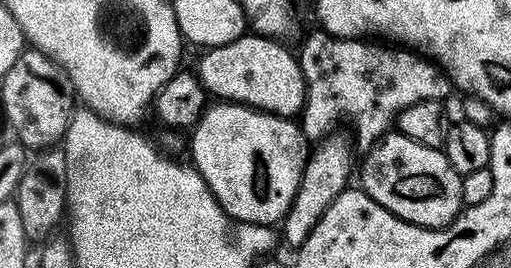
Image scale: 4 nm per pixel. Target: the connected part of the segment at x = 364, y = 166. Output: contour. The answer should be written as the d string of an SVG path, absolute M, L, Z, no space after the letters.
M389 132L375 142L371 150L363 155L364 163L359 163L359 189L365 190L382 208L386 208L394 216L406 220L415 226L425 226L431 230L441 230L454 221L464 206L462 200L462 176L454 172L454 164L446 160L443 149L426 144L418 144L418 140L410 140L410 136L399 132Z

